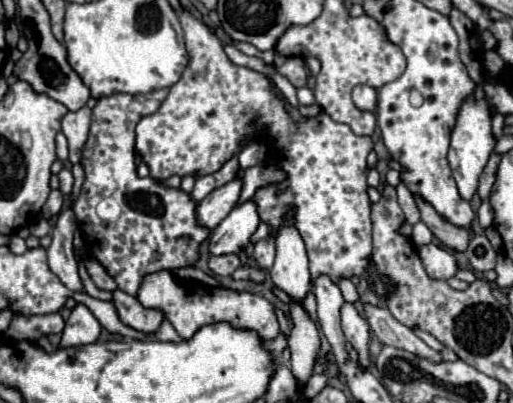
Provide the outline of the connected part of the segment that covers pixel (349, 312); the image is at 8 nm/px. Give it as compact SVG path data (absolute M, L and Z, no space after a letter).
M344 304L340 314L342 314L342 330L346 340L358 350L358 356L360 356L358 362L362 366L370 366L370 352L368 352L370 326L366 318L362 318L352 304Z

